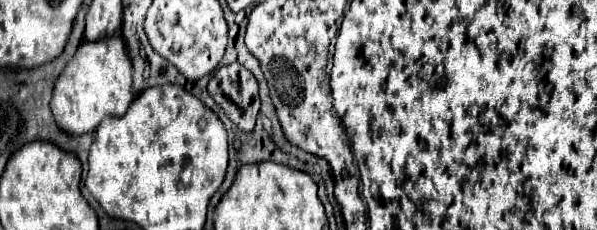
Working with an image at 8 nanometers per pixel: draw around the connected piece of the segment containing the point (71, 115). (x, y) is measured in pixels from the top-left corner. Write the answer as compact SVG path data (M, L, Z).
M119 33L101 41L83 41L65 65L63 73L55 81L51 111L61 131L71 135L83 135L95 131L105 117L121 117L131 101L135 99L131 91L131 61L125 49L125 41Z

